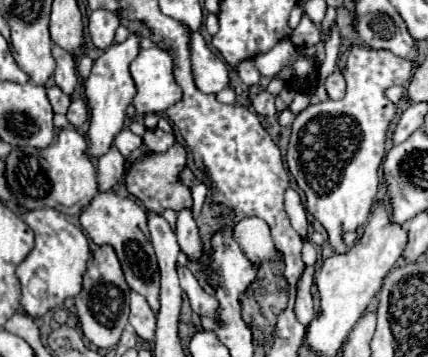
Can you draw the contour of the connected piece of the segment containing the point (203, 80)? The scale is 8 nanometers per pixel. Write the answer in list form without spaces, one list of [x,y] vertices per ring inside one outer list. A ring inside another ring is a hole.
[[[199,31],[191,33],[189,47],[191,69],[197,89],[201,93],[219,93],[221,89],[225,89],[229,85],[229,69],[217,55],[213,55]]]

